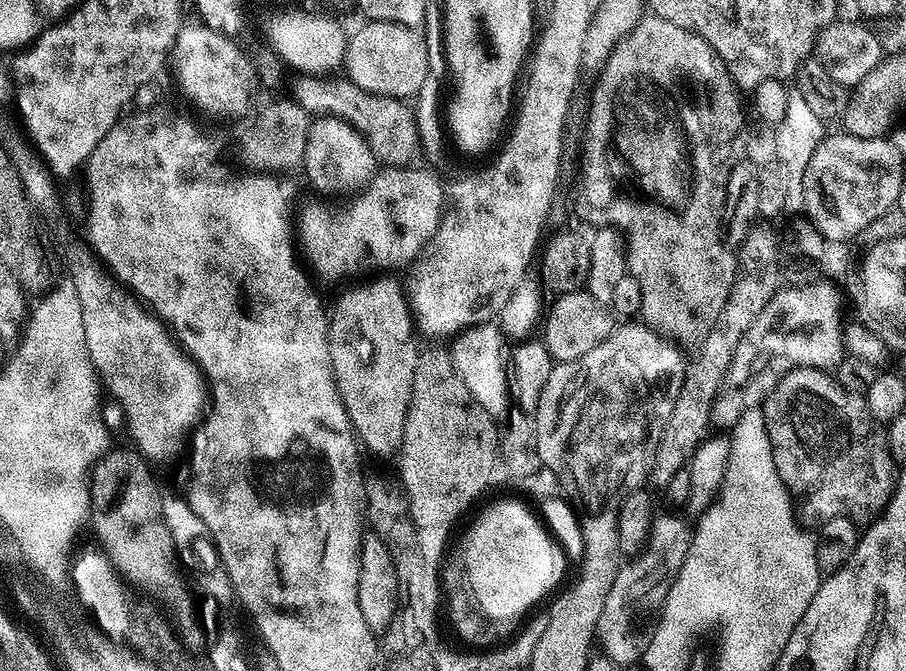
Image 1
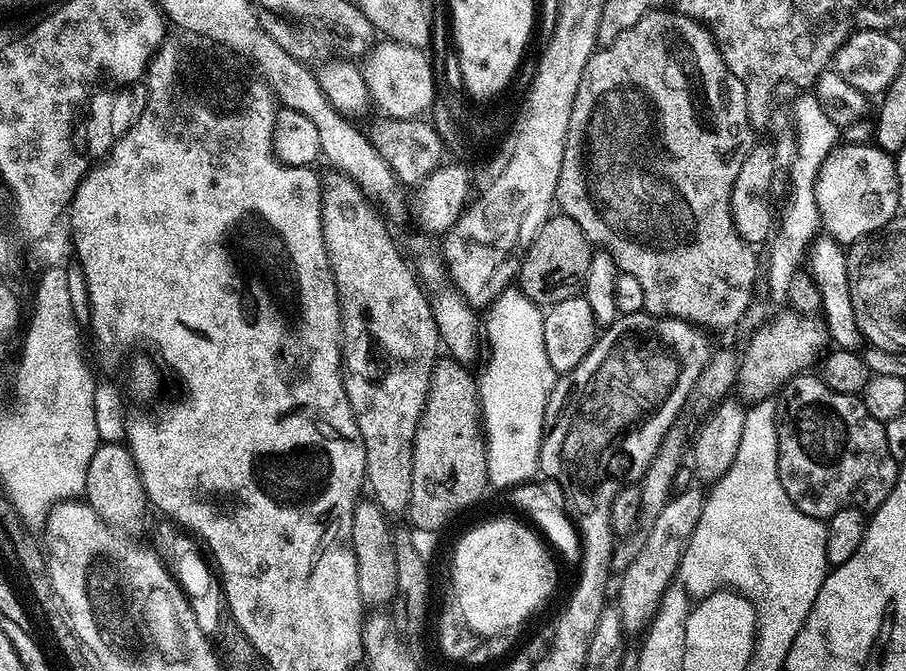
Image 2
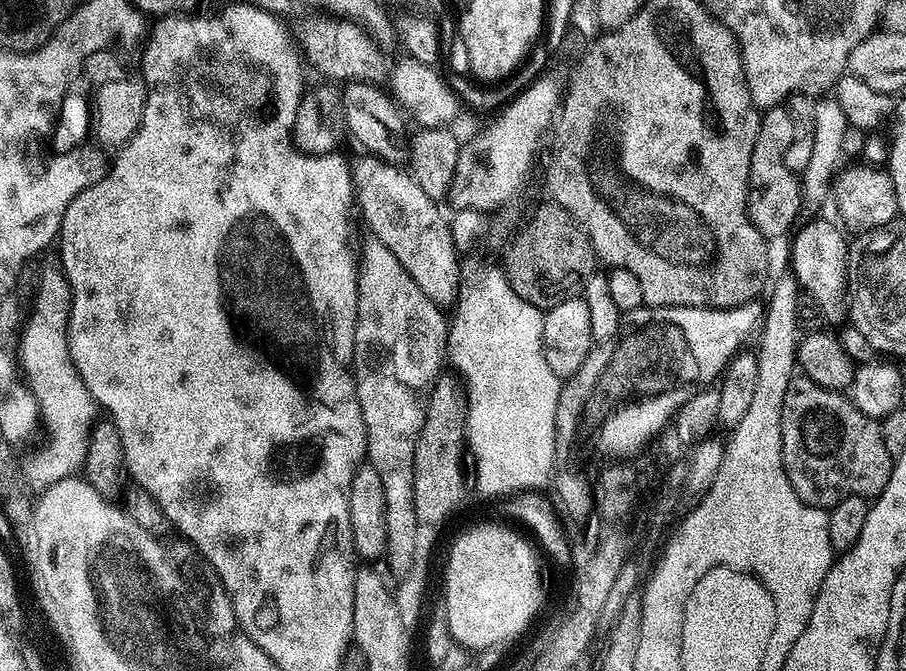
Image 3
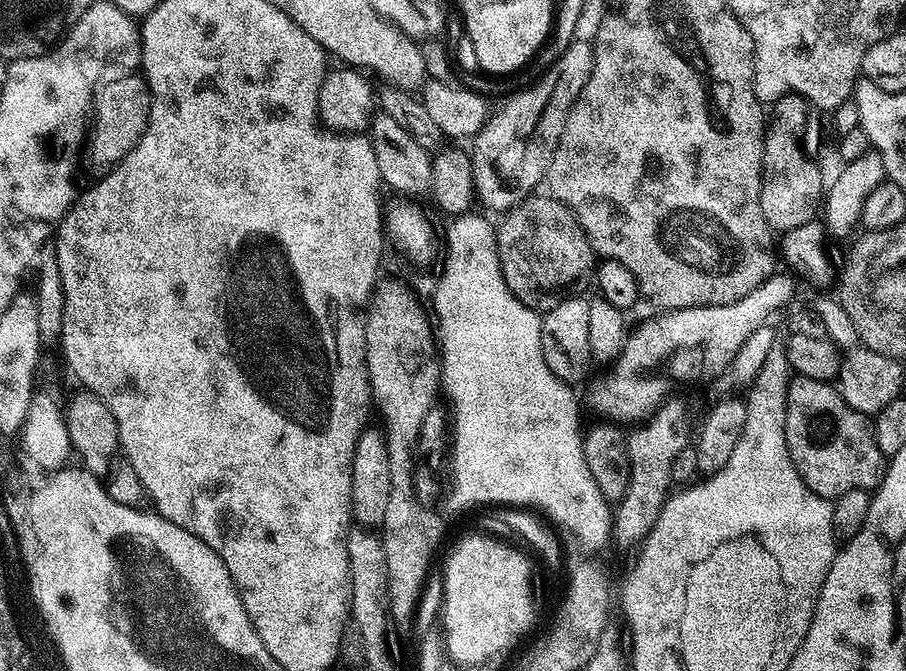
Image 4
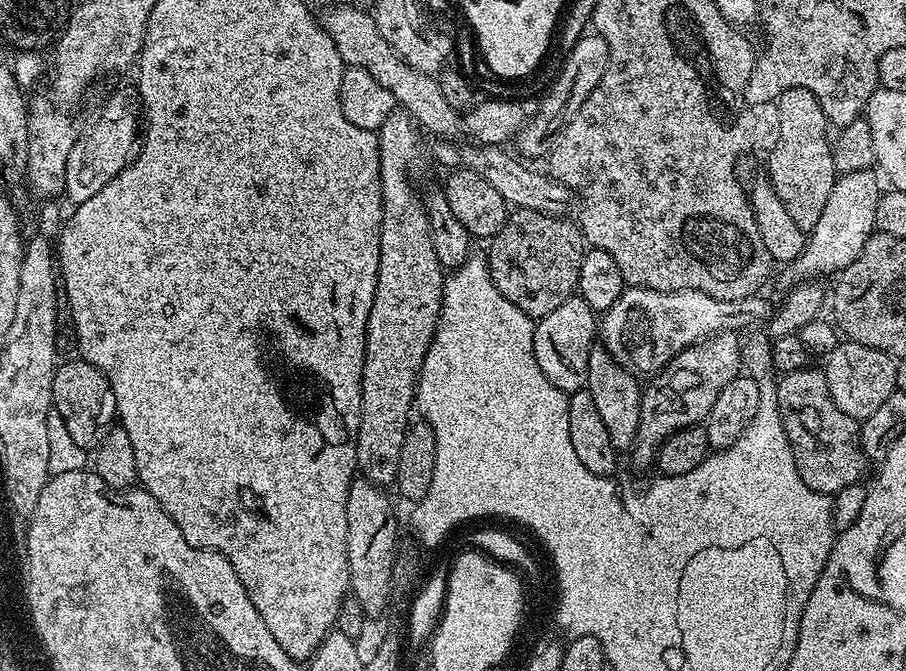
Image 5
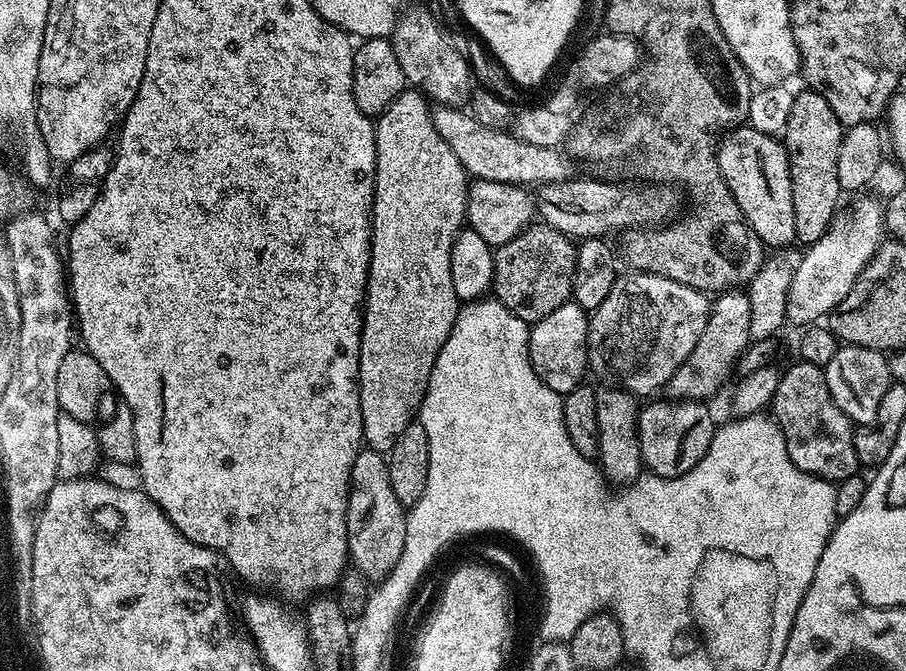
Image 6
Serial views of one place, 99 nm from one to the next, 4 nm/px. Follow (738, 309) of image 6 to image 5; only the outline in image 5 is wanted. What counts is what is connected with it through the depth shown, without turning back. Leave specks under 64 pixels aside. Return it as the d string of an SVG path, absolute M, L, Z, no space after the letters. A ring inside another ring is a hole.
M717 332L699 340L657 372L643 385L640 394L638 434L632 443L630 455L636 468L652 468L660 445L683 428L694 428L707 421L718 394L731 380L741 375L740 339L734 332Z

